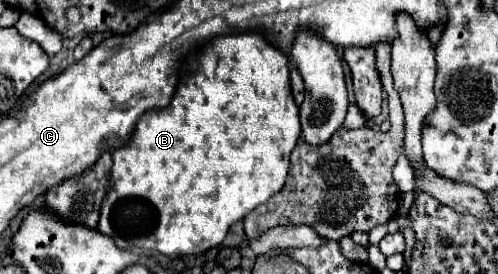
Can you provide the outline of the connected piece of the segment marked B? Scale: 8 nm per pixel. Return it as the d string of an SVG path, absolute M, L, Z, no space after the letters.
M229 34L229 38L213 38L197 58L193 58L193 64L189 62L189 74L181 78L177 84L177 90L165 106L165 110L147 110L139 120L137 126L123 146L113 150L113 168L111 168L111 188L103 200L101 206L101 218L99 218L99 232L113 238L113 242L123 250L143 250L145 246L153 246L153 250L165 254L165 256L191 256L191 254L203 254L209 248L215 248L223 242L233 222L243 220L251 210L255 210L259 204L265 204L275 192L281 190L285 184L285 176L289 172L289 154L295 148L301 134L299 126L299 108L291 96L289 86L289 58L287 54L281 54L275 46L269 46L261 34Z

